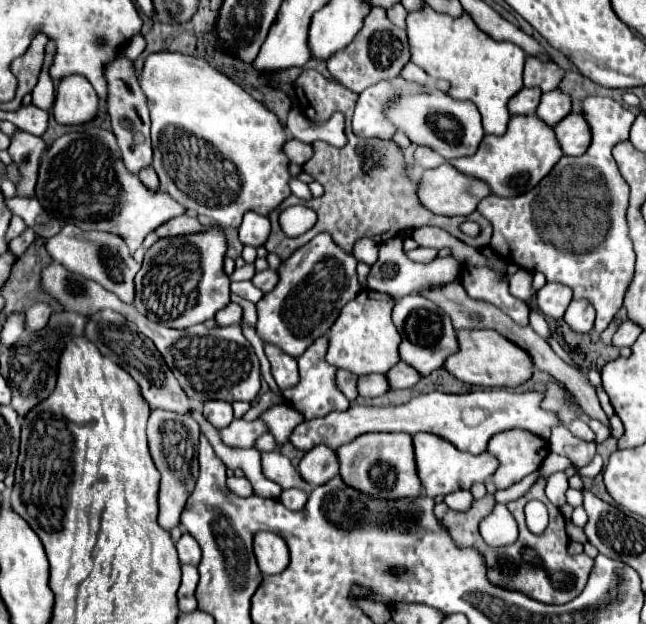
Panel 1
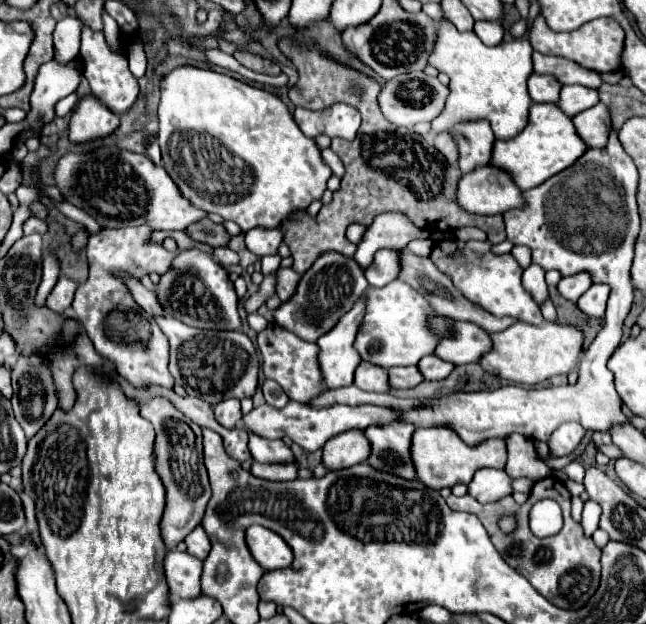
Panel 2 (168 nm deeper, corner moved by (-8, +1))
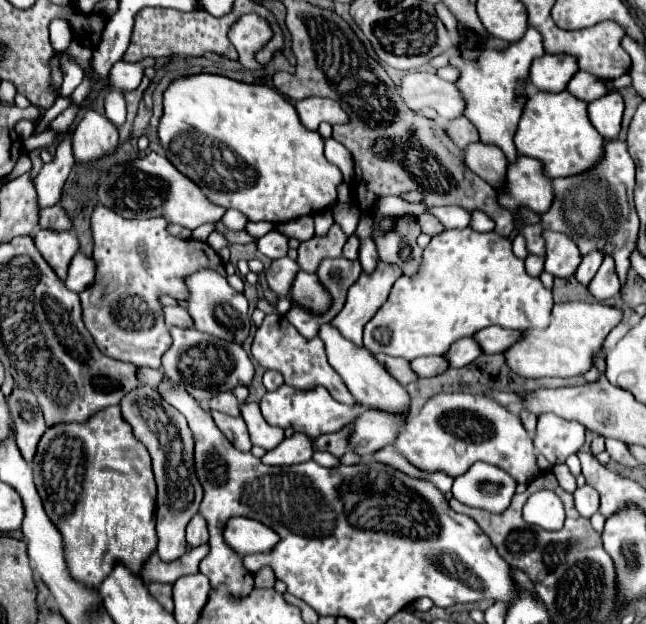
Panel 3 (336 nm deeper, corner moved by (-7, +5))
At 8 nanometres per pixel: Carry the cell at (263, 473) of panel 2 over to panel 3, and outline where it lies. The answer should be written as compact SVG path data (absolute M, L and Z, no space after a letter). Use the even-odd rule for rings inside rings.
M296 432L294 436L284 438L280 446L266 452L262 456L262 462L268 466L292 466L292 464L308 462L312 454L314 454L314 448L312 448L310 438L304 436L302 432Z

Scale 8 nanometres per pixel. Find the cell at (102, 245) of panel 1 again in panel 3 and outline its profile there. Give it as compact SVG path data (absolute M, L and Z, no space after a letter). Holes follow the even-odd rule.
M164 306L162 312L164 312L166 326L184 326L184 328L192 326L192 318L182 306Z

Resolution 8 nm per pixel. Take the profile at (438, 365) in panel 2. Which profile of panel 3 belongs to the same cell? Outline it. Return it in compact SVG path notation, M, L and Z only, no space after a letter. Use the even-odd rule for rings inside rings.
M464 338L452 344L450 350L444 354L444 358L450 364L450 368L462 368L464 364L470 364L472 360L476 360L476 356L480 354L482 352L480 348L476 348L476 342L472 342L470 338Z

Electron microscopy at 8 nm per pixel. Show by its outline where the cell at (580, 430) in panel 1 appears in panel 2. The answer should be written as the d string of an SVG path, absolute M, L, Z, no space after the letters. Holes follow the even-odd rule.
M577 422L561 424L561 428L557 428L557 432L553 432L547 442L549 452L557 458L569 456L581 444L583 436L585 436L585 428L581 428L581 424L577 424Z

